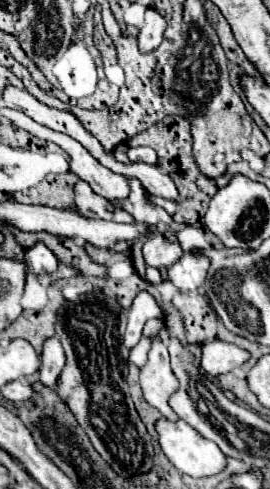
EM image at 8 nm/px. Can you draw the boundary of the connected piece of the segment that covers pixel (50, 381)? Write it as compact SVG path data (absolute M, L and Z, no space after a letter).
M49 338L43 346L43 356L41 356L41 368L39 368L39 382L43 386L55 386L57 378L63 370L65 364L65 352L63 346L57 338Z

